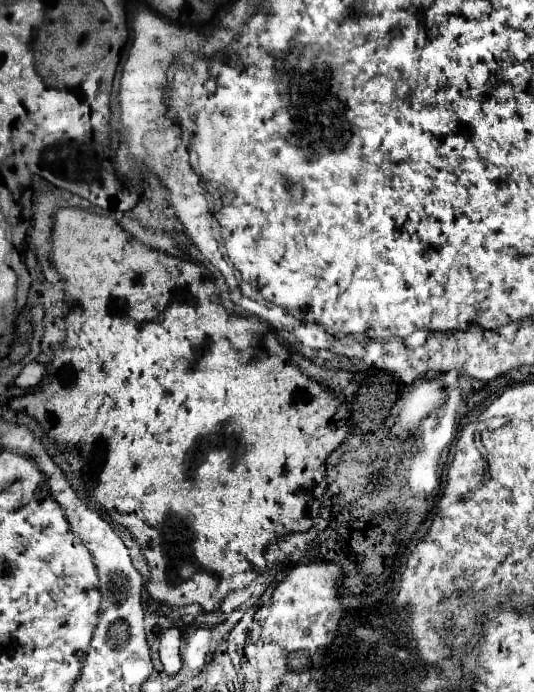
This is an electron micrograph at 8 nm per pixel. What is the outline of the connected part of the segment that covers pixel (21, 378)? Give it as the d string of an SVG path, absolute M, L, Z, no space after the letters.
M29 362L23 366L23 370L19 372L19 376L13 380L15 386L21 386L21 388L29 388L29 386L35 386L45 374L45 366L39 364L39 362Z

